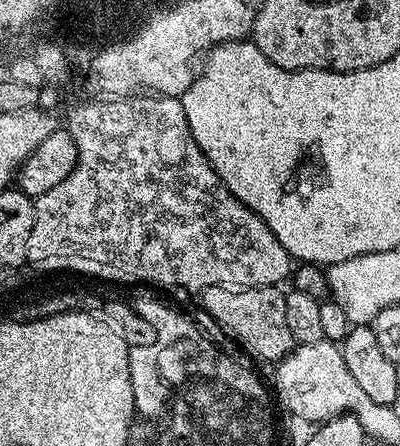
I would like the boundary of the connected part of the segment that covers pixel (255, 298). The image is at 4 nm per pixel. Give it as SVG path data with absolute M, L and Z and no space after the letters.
M210 286L199 293L204 312L229 336L237 340L256 360L279 362L294 350L290 325L286 322L286 295L279 287L233 288Z

